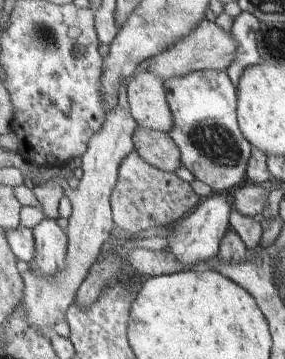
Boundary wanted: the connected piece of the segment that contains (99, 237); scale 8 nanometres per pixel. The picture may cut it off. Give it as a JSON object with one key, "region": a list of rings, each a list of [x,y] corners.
{"region":[[[117,107],[107,113],[102,130],[90,141],[88,151],[82,156],[83,176],[76,189],[69,189],[67,195],[73,203],[68,218],[68,265],[52,278],[37,275],[28,269],[21,273],[24,277],[24,303],[31,321],[50,336],[55,323],[65,320],[68,309],[75,301],[77,289],[83,285],[91,265],[100,258],[103,249],[111,243],[111,231],[116,221],[112,210],[112,193],[118,182],[120,165],[126,157],[136,150],[134,133],[139,127],[131,111]]]}

